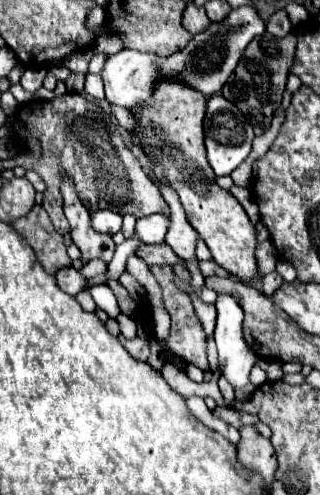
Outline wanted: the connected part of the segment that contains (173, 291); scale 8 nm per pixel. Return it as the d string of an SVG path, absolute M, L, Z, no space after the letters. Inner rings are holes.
M151 267L153 275L157 277L157 283L161 285L163 289L163 299L165 299L165 307L167 307L167 313L171 315L171 335L165 343L159 343L163 351L169 351L171 355L179 357L183 363L189 363L189 365L197 365L199 369L207 371L209 369L209 363L207 363L207 353L205 353L205 331L203 331L203 325L201 321L197 319L195 315L195 309L193 309L193 303L189 299L187 293L179 291L175 285L173 285L173 269L171 267Z

